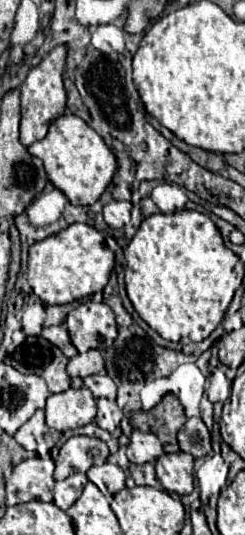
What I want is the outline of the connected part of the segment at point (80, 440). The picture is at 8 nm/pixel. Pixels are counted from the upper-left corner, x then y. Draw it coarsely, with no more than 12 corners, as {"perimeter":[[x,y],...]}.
{"perimeter":[[75,435],[59,451],[55,481],[109,457],[97,437]]}

